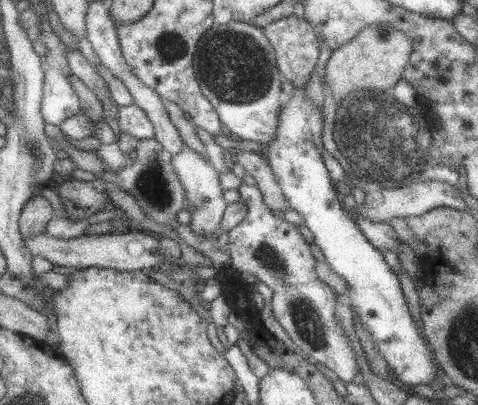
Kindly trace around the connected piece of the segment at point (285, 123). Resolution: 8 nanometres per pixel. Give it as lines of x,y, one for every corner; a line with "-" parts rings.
305,86
292,88
291,96
283,99
279,111
276,138
267,143
269,148
263,156
273,179
282,189
289,209
295,210
304,219
304,225
313,234
313,242
325,257
324,261
350,287
347,296
352,315
358,315
364,328
372,335
375,345
384,355
390,374
407,385
430,385
435,373
431,362
434,353
431,354
432,348
417,332
401,294
399,278
391,273
384,254
365,239
355,221
343,210
342,196
333,188
325,169
321,158
325,150
321,144
323,116
305,97

